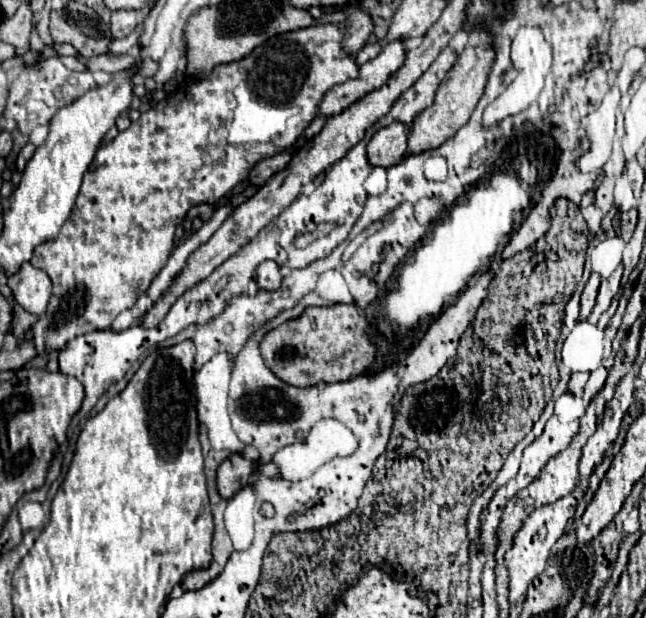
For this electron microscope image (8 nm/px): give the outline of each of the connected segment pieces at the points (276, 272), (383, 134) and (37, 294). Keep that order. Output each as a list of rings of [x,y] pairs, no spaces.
[[[266,260],[258,266],[256,270],[256,284],[258,288],[262,290],[268,290],[268,292],[274,292],[280,288],[282,284],[282,274],[280,274],[280,266],[272,260]]]
[[[400,122],[378,130],[368,142],[368,162],[382,168],[400,164],[408,150],[408,134],[404,130],[406,126]]]
[[[26,262],[16,274],[8,278],[8,286],[14,294],[14,300],[24,310],[36,316],[46,312],[48,300],[52,296],[52,282],[44,270],[38,270]]]

